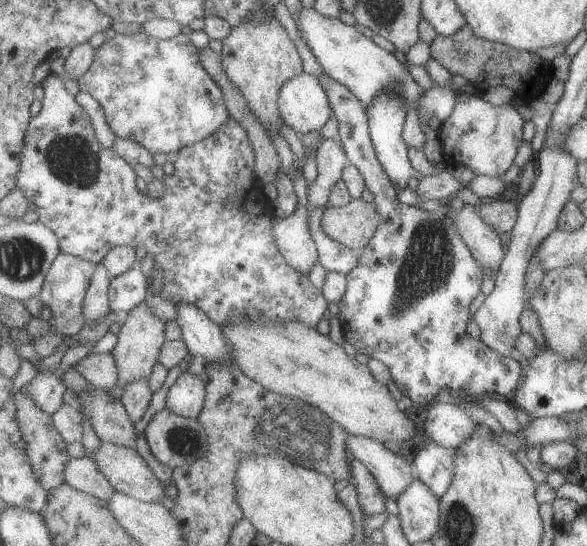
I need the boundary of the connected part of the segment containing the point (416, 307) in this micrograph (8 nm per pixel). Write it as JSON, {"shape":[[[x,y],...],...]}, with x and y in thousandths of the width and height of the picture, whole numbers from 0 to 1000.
{"shape":[[[552,134],[543,141],[564,183],[569,211],[578,222],[578,255],[586,266],[598,300],[612,310],[622,342],[637,357],[651,410],[635,440],[613,462],[613,484],[593,502],[593,531],[578,551],[574,577],[588,621],[612,647],[651,661],[663,672],[673,703],[685,723],[697,725],[705,738],[731,745],[751,712],[763,711],[772,722],[789,729],[811,731],[838,723],[862,731],[888,689],[884,663],[864,652],[852,652],[819,623],[806,621],[792,610],[789,592],[799,588],[799,559],[813,544],[823,518],[823,496],[809,482],[802,456],[796,452],[782,427],[775,403],[760,381],[726,386],[707,377],[680,372],[680,346],[666,332],[663,319],[646,295],[630,242],[630,212],[625,194],[589,156]]]}

